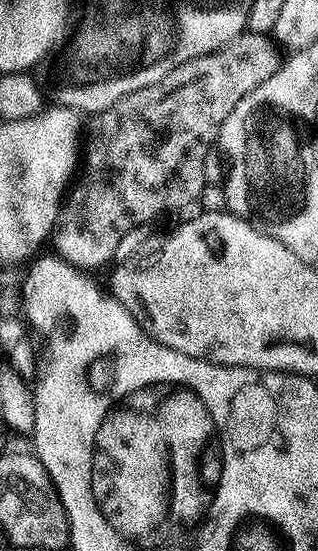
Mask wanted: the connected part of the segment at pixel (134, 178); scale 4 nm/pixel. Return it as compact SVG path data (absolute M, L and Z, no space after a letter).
M244 31L239 36L234 37L227 45L221 46L217 51L201 55L197 59L189 59L185 63L181 63L177 67L173 67L173 71L169 71L169 75L165 75L157 83L153 83L149 87L145 87L141 91L133 91L129 95L125 95L121 99L117 99L117 103L113 103L109 107L105 107L101 112L94 114L90 118L91 121L85 125L85 144L81 149L81 172L74 178L73 184L70 186L69 192L66 194L65 200L59 207L59 214L55 220L55 227L51 231L49 238L50 244L55 244L54 252L63 261L67 261L74 269L84 271L95 271L91 269L99 269L115 252L119 249L119 244L134 231L138 225L143 225L146 221L151 221L154 217L159 217L162 213L171 213L174 209L183 209L186 205L191 205L200 200L203 196L203 163L208 150L216 144L219 129L225 123L225 119L229 115L229 111L233 111L233 107L245 99L245 95L249 95L249 91L256 89L261 83L265 83L265 79L269 79L269 75L276 73L281 64L280 50L277 48L276 42L272 40L266 33L252 33Z

